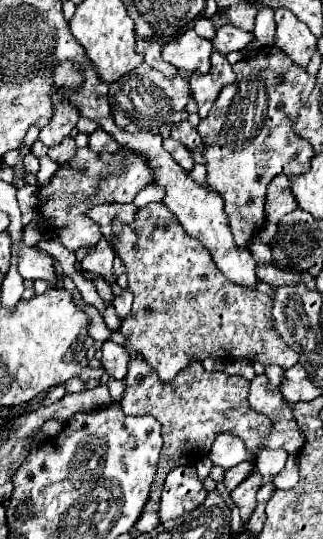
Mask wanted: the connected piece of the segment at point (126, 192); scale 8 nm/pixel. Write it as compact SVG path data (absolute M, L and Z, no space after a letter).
M89 147L77 149L75 159L55 171L49 185L39 189L39 213L53 223L53 233L69 251L97 245L103 237L97 223L91 223L87 211L101 203L131 203L133 197L151 183L151 169L141 155L119 149L115 153L97 155Z

